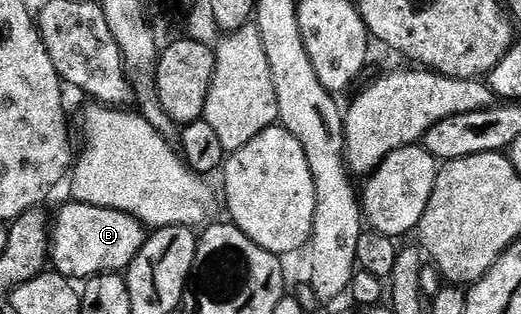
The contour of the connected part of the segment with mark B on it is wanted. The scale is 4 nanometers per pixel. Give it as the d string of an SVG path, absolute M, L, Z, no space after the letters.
M74 200L68 203L68 206L60 208L59 220L53 224L54 269L72 280L126 271L149 237L143 223L132 214L113 208L101 208Z

